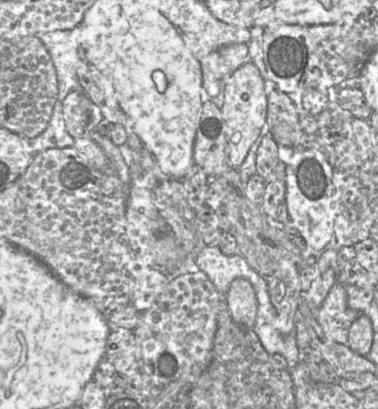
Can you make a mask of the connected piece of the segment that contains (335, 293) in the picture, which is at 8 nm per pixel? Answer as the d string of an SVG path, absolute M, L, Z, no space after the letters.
M336 282L317 310L316 319L327 336L348 346L349 329L360 314L348 306L345 285Z

